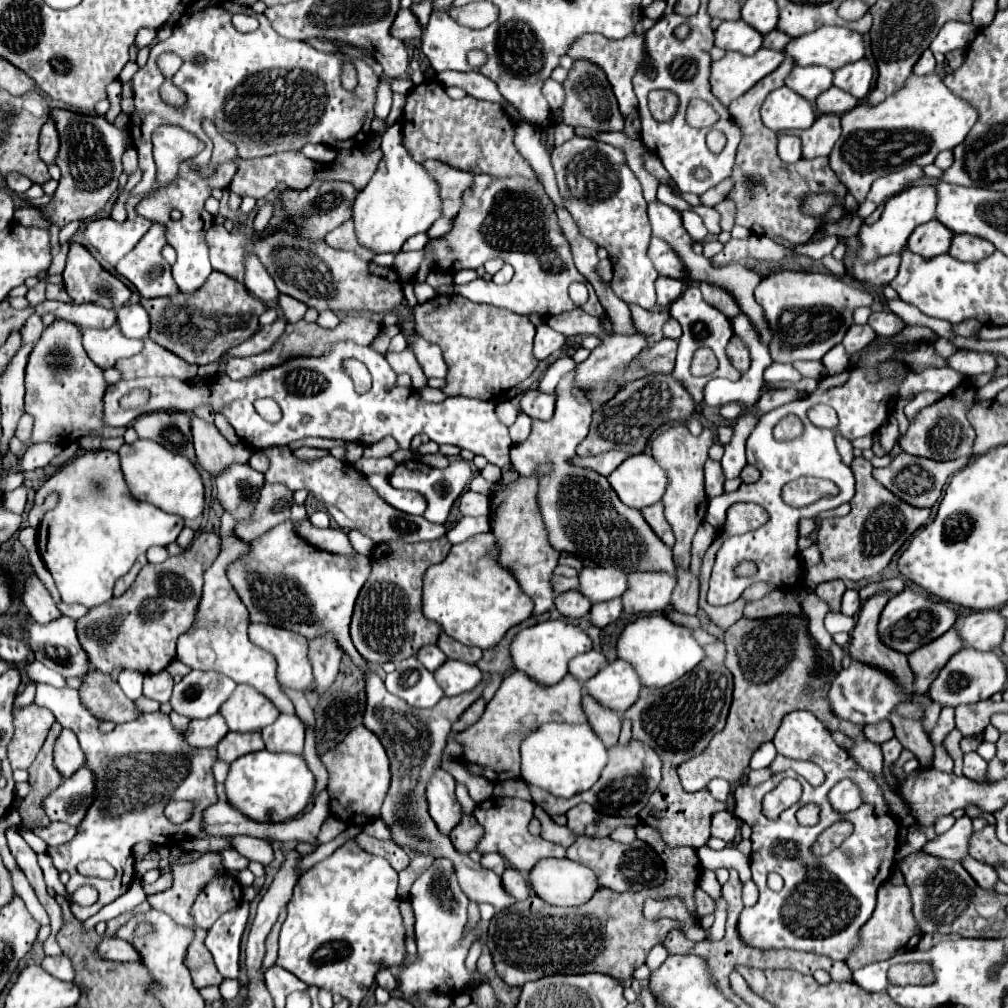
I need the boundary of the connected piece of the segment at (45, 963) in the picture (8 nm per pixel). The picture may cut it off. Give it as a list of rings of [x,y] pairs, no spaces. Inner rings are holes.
[[[60,954],[60,956],[46,956],[42,960],[42,968],[46,968],[48,974],[56,976],[58,980],[64,980],[64,982],[72,982],[74,976],[76,976],[76,970],[72,966],[72,960],[66,956],[66,954]]]

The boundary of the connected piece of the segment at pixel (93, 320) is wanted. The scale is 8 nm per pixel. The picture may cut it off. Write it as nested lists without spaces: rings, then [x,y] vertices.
[[[44,300],[36,306],[36,314],[54,314],[56,318],[68,320],[76,326],[90,326],[90,328],[110,328],[116,324],[116,310],[98,306],[98,304],[64,304],[56,300]]]

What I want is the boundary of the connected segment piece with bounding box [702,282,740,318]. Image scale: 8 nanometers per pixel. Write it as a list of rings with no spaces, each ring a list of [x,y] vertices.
[[[702,282],[702,294],[704,294],[706,302],[710,302],[714,308],[722,310],[722,314],[726,314],[728,318],[734,318],[734,316],[740,314],[738,302],[736,302],[734,296],[732,296],[728,290],[724,290],[722,286]]]

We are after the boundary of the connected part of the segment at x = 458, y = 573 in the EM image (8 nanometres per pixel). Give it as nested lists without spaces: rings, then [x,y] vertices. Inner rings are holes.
[[[492,532],[476,534],[452,546],[444,562],[430,566],[424,576],[424,616],[442,626],[454,640],[482,650],[496,646],[504,634],[530,618],[532,602],[520,590],[516,576],[498,562],[498,542]]]

